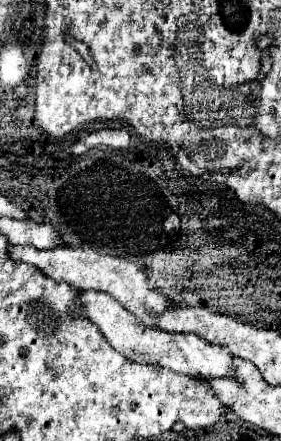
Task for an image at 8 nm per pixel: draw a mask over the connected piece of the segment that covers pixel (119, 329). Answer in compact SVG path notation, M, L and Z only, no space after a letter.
M81 290L79 292L79 306L85 310L89 320L101 330L101 334L109 340L113 348L117 348L125 358L139 362L139 364L159 364L179 374L201 376L201 378L231 378L233 376L233 356L229 350L221 346L213 346L211 342L203 342L197 334L171 334L159 328L149 328L135 320L135 316L125 310L117 300L109 294L101 294L95 290Z

